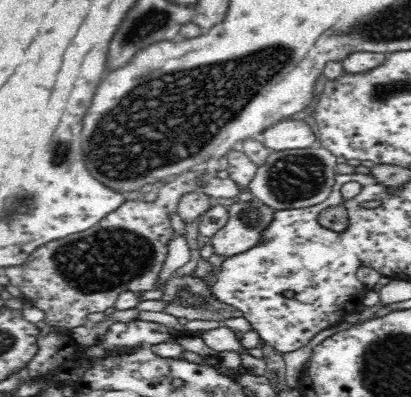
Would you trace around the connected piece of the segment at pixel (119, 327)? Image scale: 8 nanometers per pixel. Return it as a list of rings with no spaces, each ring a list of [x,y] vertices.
[[[137,319],[129,323],[116,322],[108,328],[105,336],[98,342],[107,353],[121,352],[123,347],[136,345],[154,345],[178,337],[179,332],[166,328],[162,324]]]

